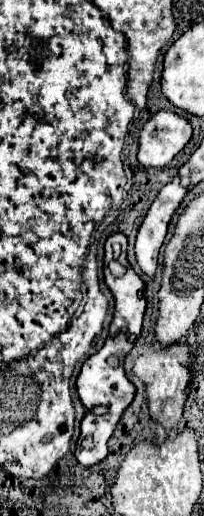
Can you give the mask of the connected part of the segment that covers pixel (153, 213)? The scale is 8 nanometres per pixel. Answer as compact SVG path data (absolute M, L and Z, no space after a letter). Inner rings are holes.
M176 176L170 183L160 189L156 195L154 203L150 205L138 235L136 235L136 261L140 269L148 275L154 277L156 265L158 265L158 251L164 243L166 237L166 227L170 223L170 217L178 209L180 201L184 199L188 189L180 185L179 176Z

